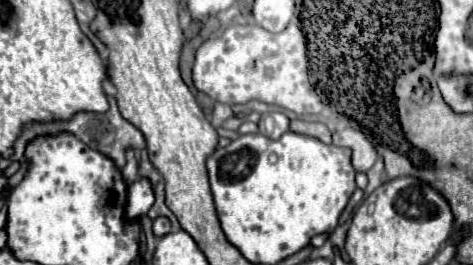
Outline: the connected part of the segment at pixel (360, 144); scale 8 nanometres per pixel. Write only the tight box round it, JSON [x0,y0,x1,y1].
[332,129,378,173]

